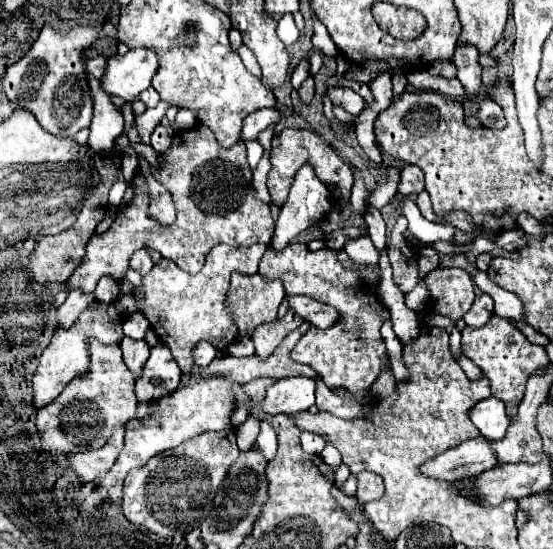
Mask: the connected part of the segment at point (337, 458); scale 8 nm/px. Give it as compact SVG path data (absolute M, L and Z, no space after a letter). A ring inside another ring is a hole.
M327 444L323 451L320 453L320 457L323 458L323 461L332 466L335 470L339 467L339 464L342 464L342 457L331 444Z

